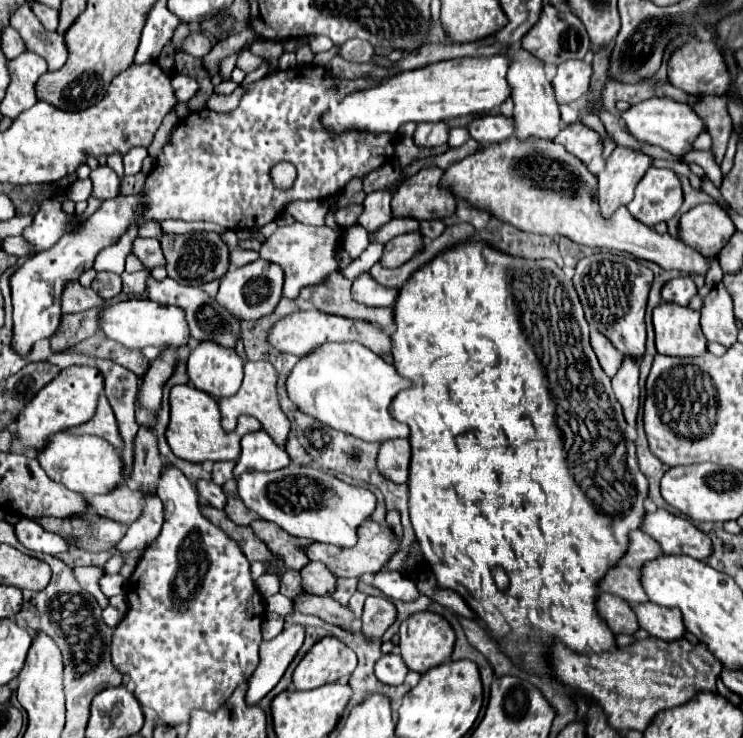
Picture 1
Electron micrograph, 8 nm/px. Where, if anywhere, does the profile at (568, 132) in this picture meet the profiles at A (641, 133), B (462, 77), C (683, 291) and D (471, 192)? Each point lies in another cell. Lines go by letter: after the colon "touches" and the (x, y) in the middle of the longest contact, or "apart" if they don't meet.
A: apart
B: apart
C: apart
D: touches (569, 152)

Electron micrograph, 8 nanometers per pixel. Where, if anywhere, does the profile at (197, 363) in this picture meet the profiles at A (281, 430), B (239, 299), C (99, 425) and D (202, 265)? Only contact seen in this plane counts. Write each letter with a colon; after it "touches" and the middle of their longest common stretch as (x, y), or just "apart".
A: touches (240, 384)
B: apart
C: apart
D: apart

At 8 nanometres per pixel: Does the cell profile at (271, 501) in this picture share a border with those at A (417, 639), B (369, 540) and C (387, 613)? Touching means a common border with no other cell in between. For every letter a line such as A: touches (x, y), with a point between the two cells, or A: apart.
A: apart
B: touches (343, 546)
C: apart

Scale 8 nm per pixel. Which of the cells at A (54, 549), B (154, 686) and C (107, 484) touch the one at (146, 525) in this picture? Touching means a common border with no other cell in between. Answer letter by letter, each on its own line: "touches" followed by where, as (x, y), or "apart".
A: apart
B: touches (162, 522)
C: apart

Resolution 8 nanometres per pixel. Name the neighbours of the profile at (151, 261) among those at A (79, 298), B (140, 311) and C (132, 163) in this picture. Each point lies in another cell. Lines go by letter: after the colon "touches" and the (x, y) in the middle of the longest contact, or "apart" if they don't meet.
A: apart
B: apart
C: apart

